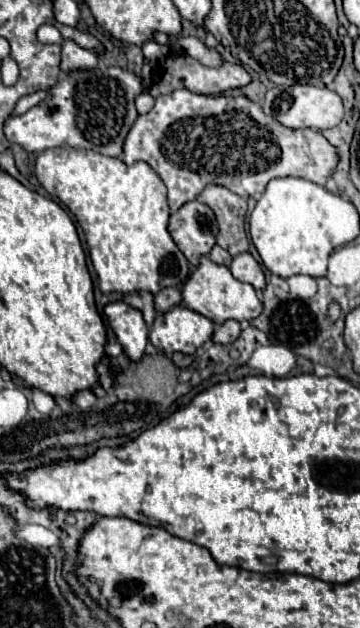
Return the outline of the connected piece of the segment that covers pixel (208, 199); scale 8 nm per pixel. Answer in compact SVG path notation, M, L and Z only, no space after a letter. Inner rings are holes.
M209 185L199 195L199 201L207 203L219 223L217 233L217 245L221 245L229 255L245 253L249 247L247 235L245 235L245 213L247 213L247 201L229 191L227 187Z

